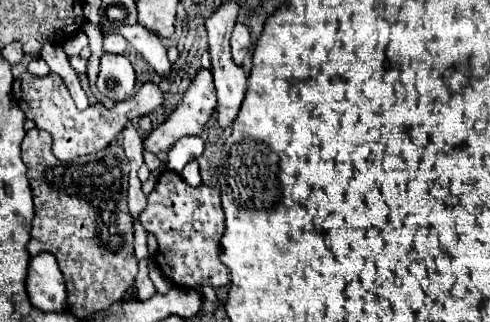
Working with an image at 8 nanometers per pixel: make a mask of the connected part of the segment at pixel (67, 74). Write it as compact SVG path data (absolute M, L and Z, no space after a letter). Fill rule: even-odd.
M46 44L46 46L44 46L44 50L40 50L40 56L46 60L46 64L50 66L50 70L52 70L52 72L56 72L58 76L62 76L62 80L64 80L66 88L70 90L70 94L72 94L72 98L74 98L76 106L78 106L80 110L84 110L86 106L90 106L88 96L84 94L84 90L82 90L82 86L80 86L78 74L74 72L74 68L72 68L72 66L70 66L70 62L68 62L66 52L64 52L60 46Z

